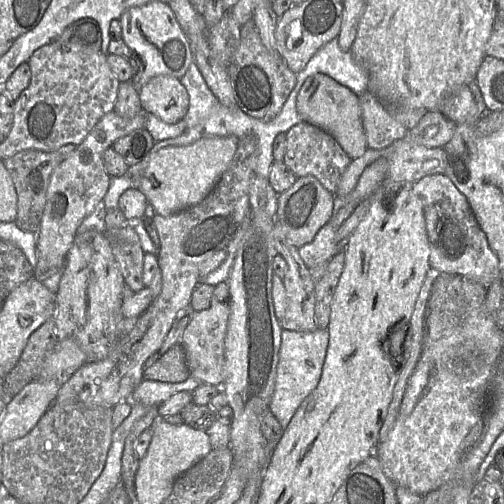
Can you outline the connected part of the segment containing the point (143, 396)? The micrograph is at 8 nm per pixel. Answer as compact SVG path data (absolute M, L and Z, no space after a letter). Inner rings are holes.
M189 376L182 382L161 382L145 380L135 388L130 396L131 403L139 403L146 406L159 406L177 392L188 391L192 393L201 383L197 378Z

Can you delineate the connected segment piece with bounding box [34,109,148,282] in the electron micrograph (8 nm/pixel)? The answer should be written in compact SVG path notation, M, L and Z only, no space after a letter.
M141 109L133 118L119 116L113 110L95 124L76 150L52 172L46 195L46 205L37 232L37 264L34 277L44 282L58 272L66 262L68 251L73 245L77 228L90 215L98 202L106 195L111 177L107 174L102 155L113 143L131 132L146 127L148 113Z

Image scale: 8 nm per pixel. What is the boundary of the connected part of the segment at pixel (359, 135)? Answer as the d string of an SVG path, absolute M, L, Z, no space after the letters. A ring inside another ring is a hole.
M317 73L308 77L297 96L296 108L303 121L332 135L351 160L362 156L368 149L359 96L330 76Z

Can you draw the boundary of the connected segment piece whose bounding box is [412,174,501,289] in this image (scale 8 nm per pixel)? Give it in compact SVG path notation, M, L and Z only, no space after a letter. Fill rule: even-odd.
M446 174L425 176L412 184L412 191L423 204L430 247L430 267L439 274L458 274L485 288L500 280L499 260L479 226L466 197Z

